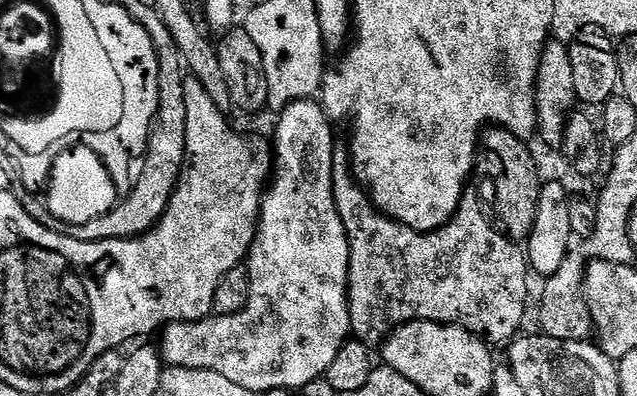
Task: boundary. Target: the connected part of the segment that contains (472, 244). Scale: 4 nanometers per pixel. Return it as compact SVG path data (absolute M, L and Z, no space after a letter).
M336 148L333 155L333 191L337 211L341 215L341 223L345 223L345 231L349 239L349 279L347 280L347 302L351 308L351 331L354 340L364 341L372 347L382 346L383 342L391 336L391 332L406 321L439 321L443 325L457 325L465 323L466 328L472 331L484 331L483 329L519 329L523 325L523 316L527 313L527 273L529 266L524 250L516 242L507 236L506 232L497 230L491 226L489 218L483 214L483 205L477 198L471 195L464 196L459 209L447 220L440 229L434 229L431 233L422 233L408 225L402 225L394 221L387 214L379 212L367 196L366 189L355 179L352 166L349 164L349 153L346 148Z

